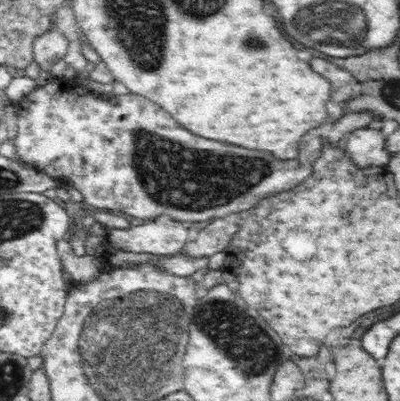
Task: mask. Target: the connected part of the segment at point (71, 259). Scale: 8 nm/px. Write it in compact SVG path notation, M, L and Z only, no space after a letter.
M67 238L57 243L57 251L64 272L69 273L76 283L83 284L94 281L101 275L101 272L105 271L103 264L93 255L85 254L81 257L75 255Z

